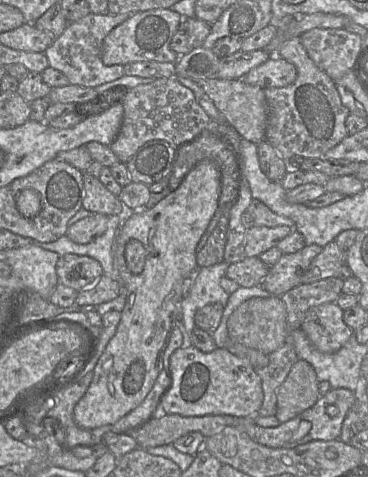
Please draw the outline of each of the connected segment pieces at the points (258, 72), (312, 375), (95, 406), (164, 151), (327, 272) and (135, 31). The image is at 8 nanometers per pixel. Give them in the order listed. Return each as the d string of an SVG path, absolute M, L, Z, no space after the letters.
M278 55L250 70L242 80L250 85L265 88L281 88L292 84L297 78L297 69Z
M298 359L277 388L276 417L287 422L312 407L320 398L319 380L312 365Z
M203 160L185 176L177 189L154 207L133 212L124 222L116 237L116 259L119 283L126 289L125 306L114 336L97 361L87 391L74 407L73 417L77 426L93 429L114 424L139 406L152 389L163 369L164 351L177 321L177 307L183 299L184 281L198 267L197 244L218 208L220 191L218 167L210 160Z
M163 140L144 143L125 164L131 180L150 186L170 177L176 149Z
M335 240L331 241L313 259L308 270L301 277L301 284L337 277L337 272L344 264L346 264L346 251L341 249Z
M153 9L134 13L105 37L102 62L106 66L125 66L134 62L156 61L176 63L179 56L171 50L170 42L181 22L181 15L170 9Z

